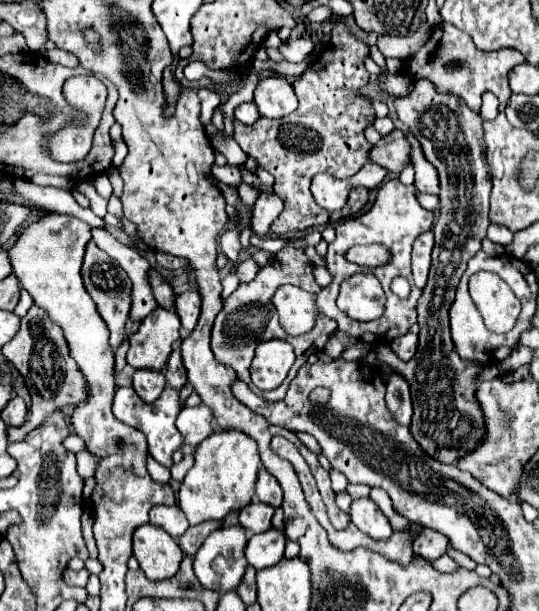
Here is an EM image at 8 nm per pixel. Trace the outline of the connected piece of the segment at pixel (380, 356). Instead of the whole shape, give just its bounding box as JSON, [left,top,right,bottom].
[375,79,491,463]

